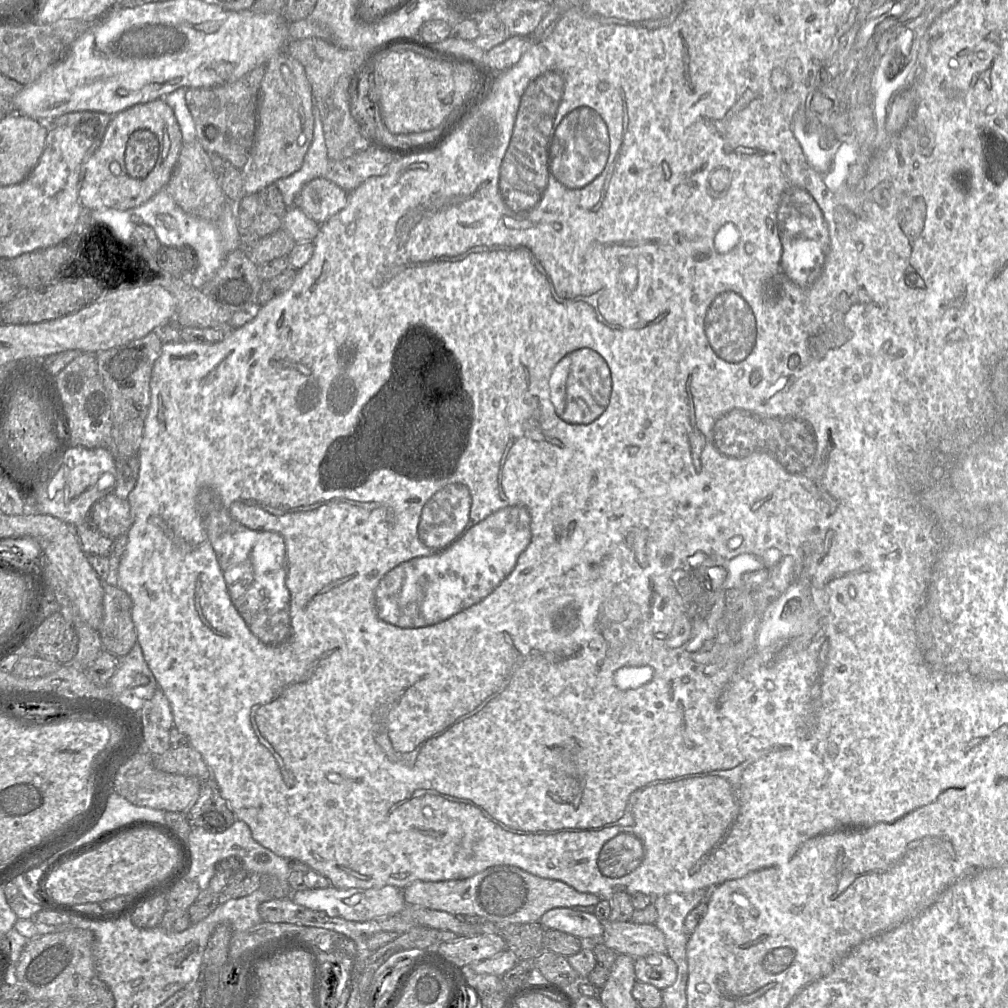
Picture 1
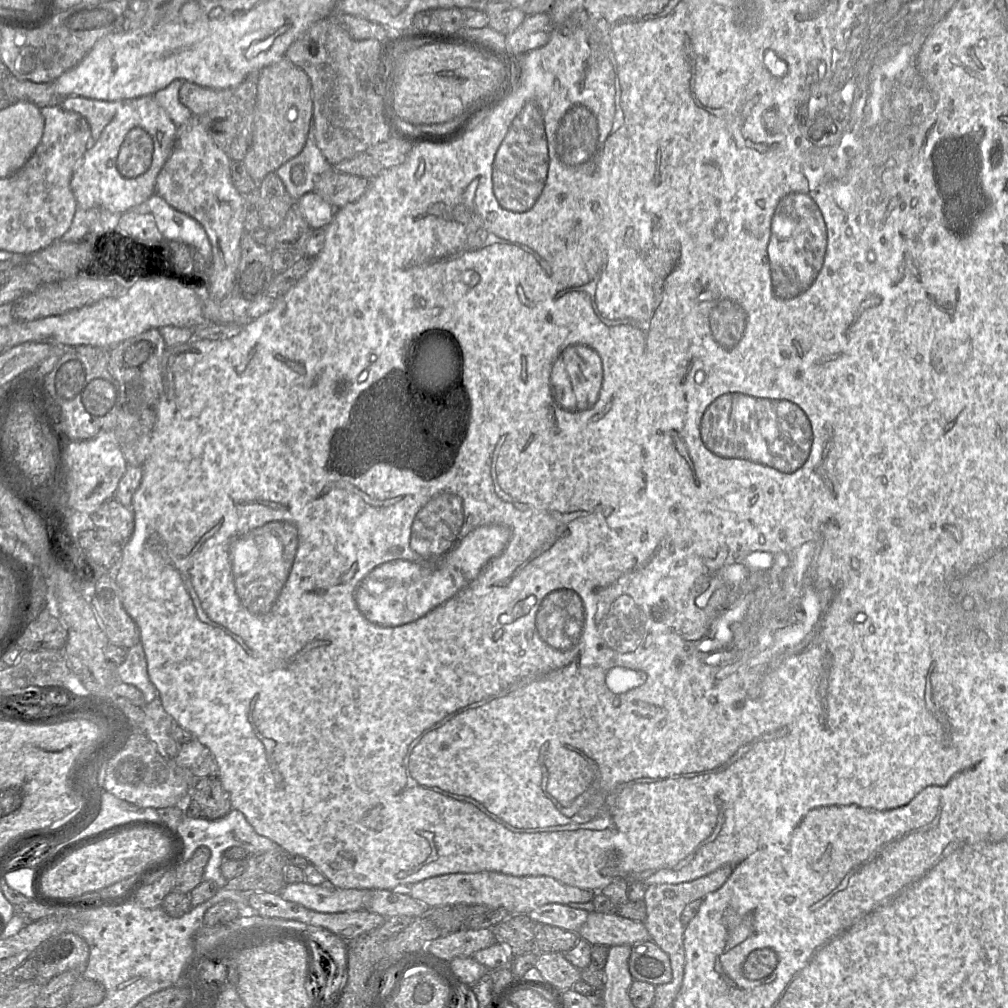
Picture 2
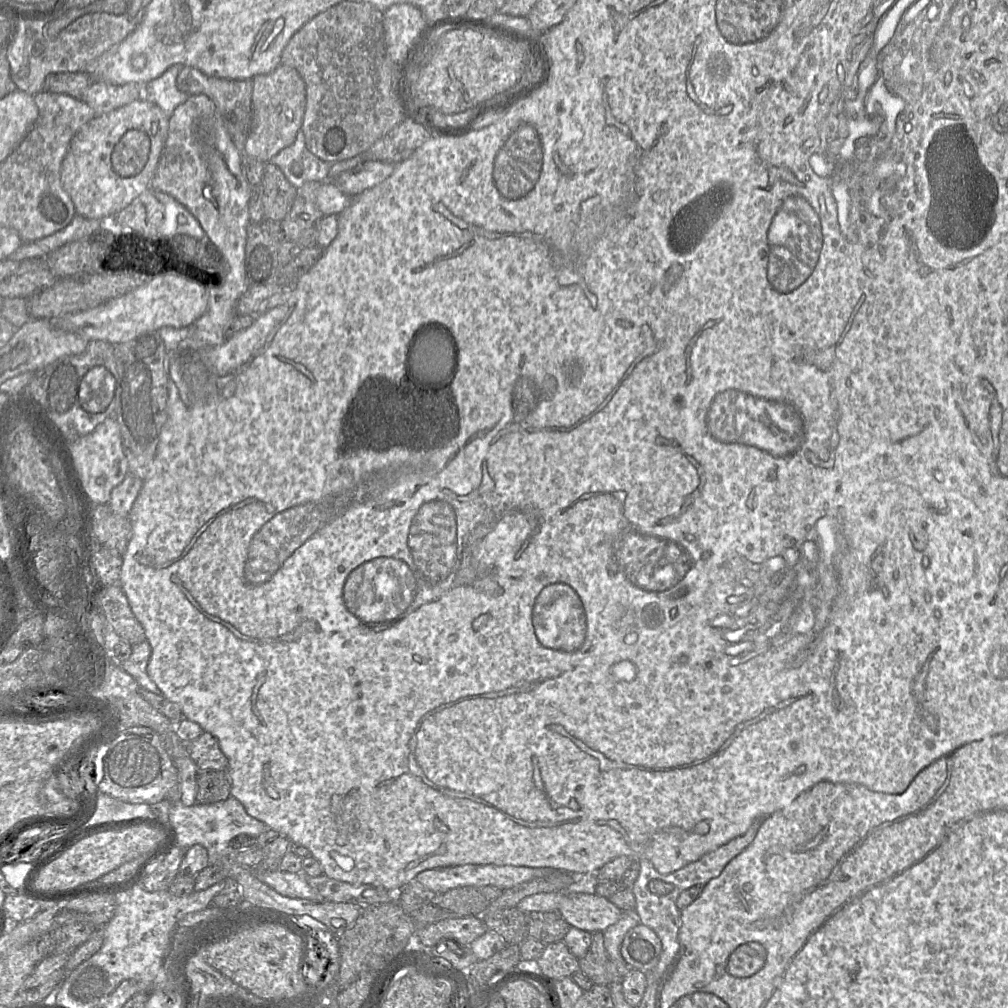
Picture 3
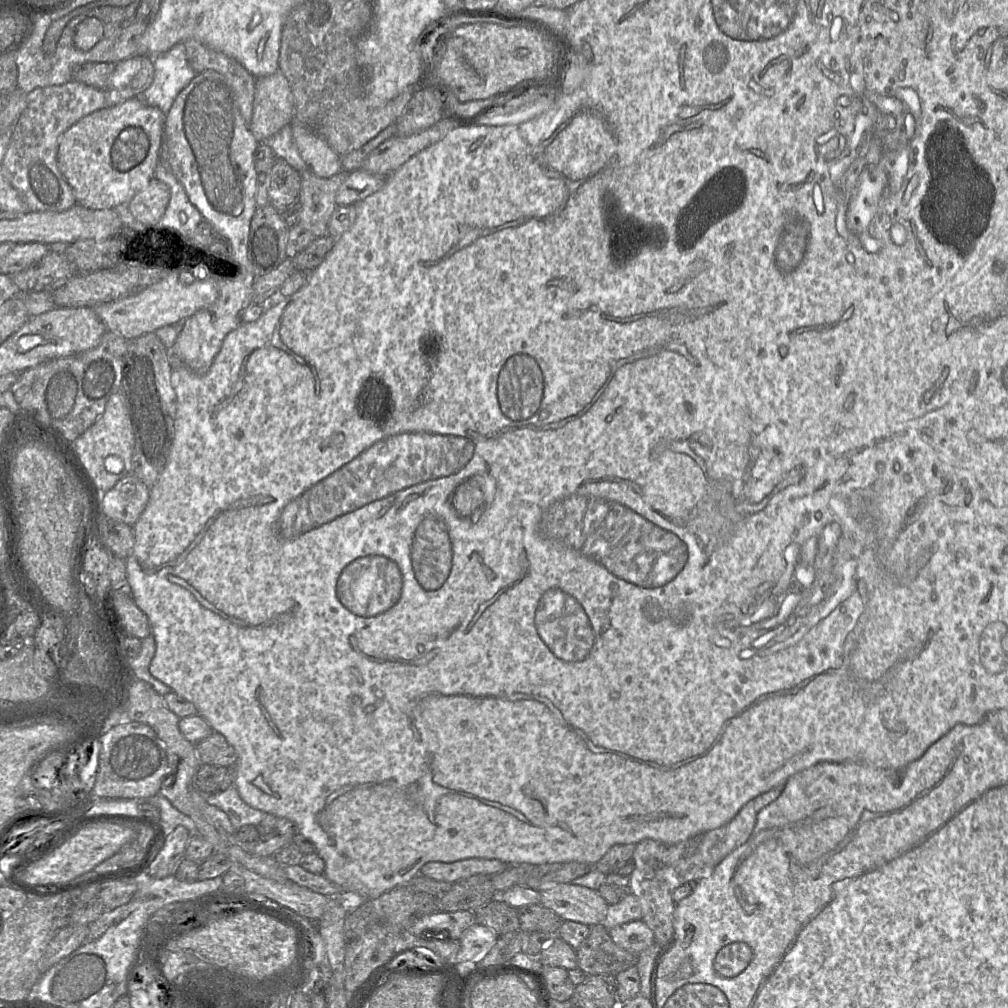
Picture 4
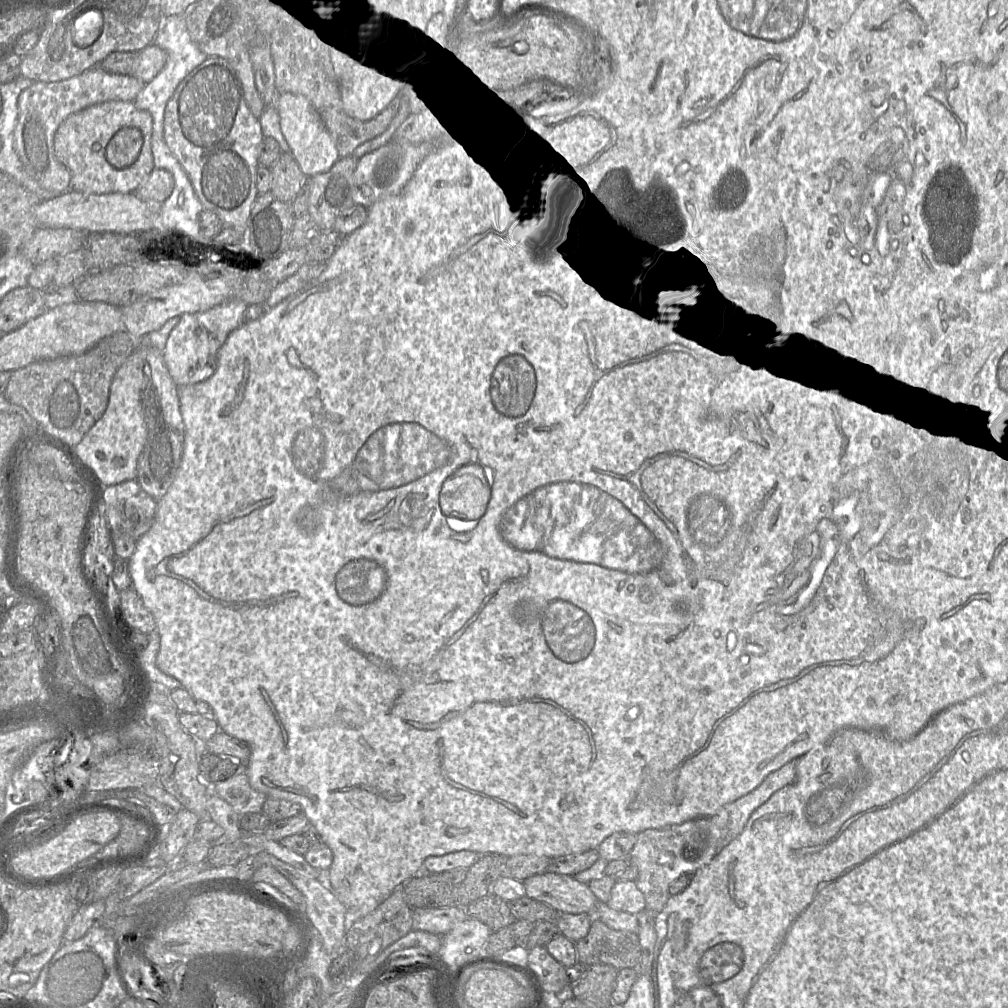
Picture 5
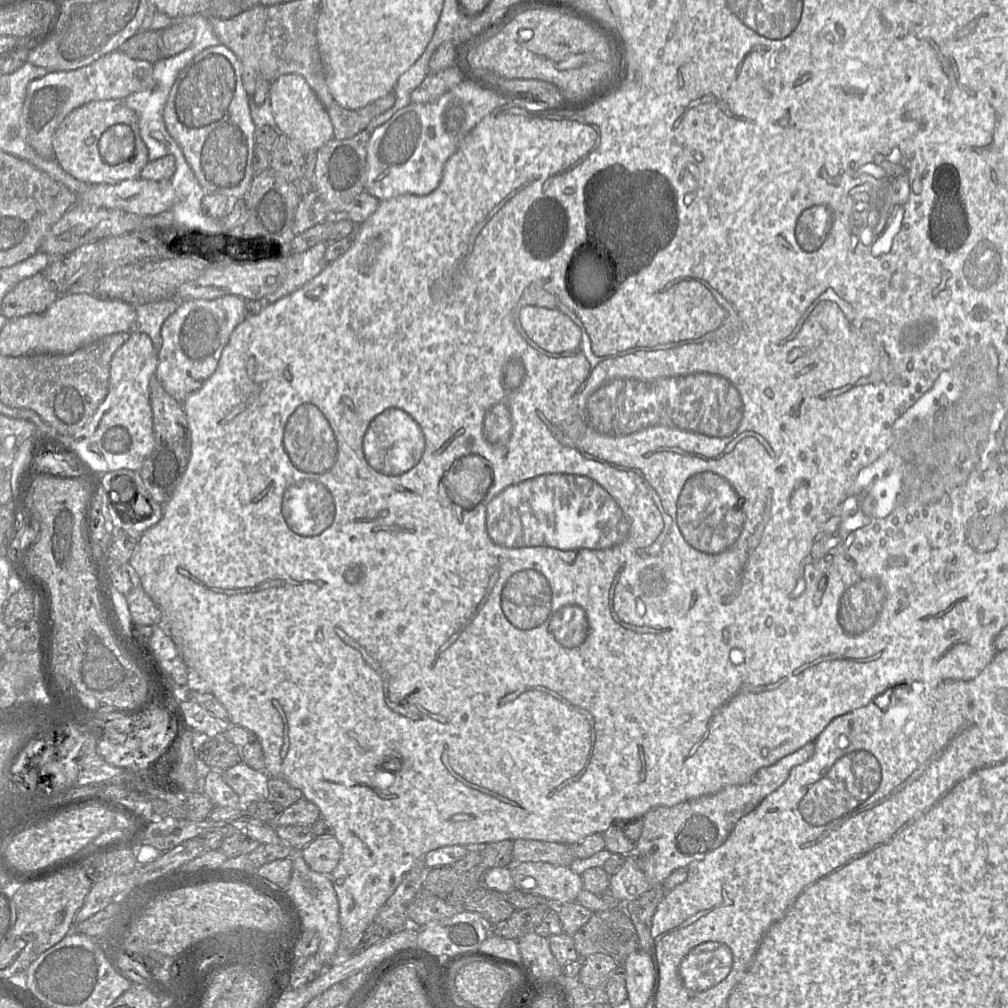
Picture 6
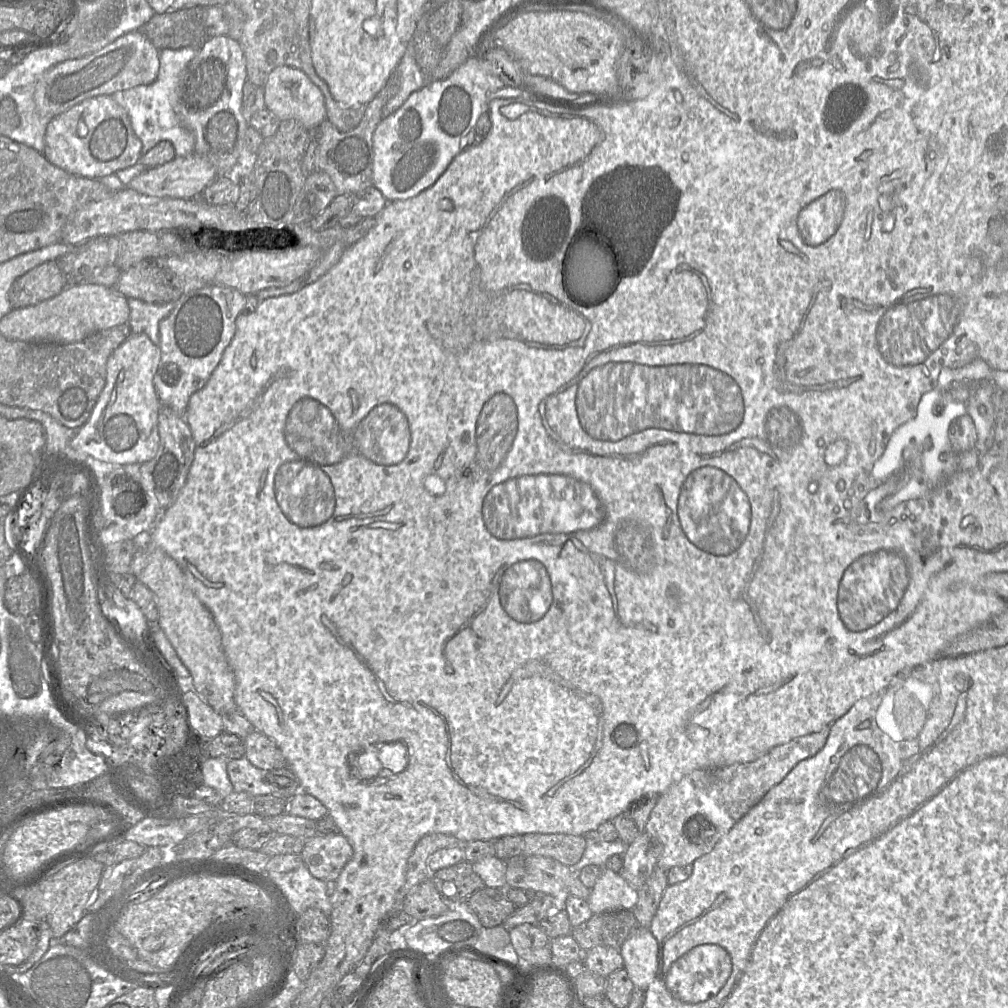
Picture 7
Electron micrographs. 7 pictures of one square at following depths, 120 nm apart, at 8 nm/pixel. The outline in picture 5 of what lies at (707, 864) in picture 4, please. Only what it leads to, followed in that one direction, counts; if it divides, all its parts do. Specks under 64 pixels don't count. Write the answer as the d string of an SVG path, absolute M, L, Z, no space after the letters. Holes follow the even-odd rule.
M798 759L792 760L770 773L758 787L723 806L714 815L640 832L630 855L632 864L637 867L636 884L644 894L645 909L655 914L660 913L670 897L669 886L676 879L685 874L692 875L707 865L743 831L750 816L758 807L764 804L775 792L795 781L797 761Z

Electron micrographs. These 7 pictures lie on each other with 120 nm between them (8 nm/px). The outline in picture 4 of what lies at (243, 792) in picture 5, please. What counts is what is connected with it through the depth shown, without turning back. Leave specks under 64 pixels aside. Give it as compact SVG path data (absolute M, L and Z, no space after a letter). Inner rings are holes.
M234 784L223 792L205 797L208 804L218 807L227 814L236 830L247 825L258 826L265 815L263 811L245 803Z

